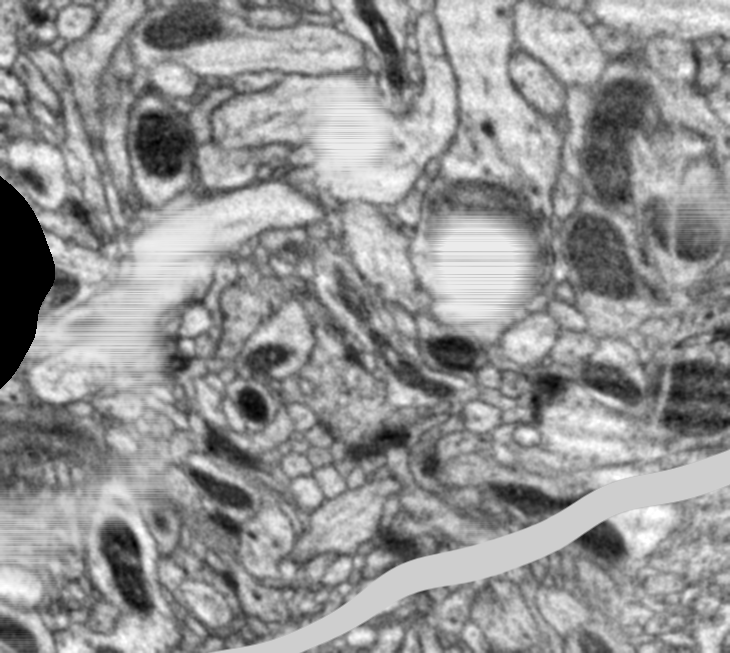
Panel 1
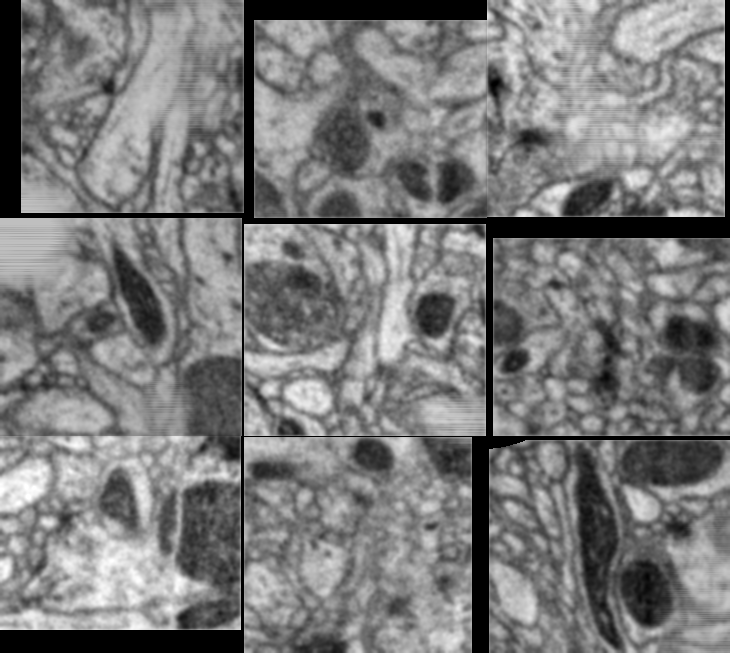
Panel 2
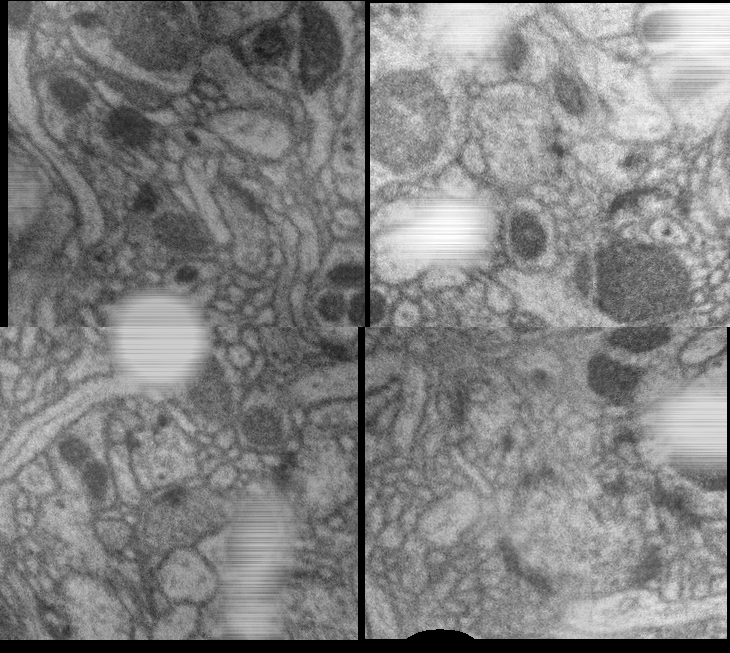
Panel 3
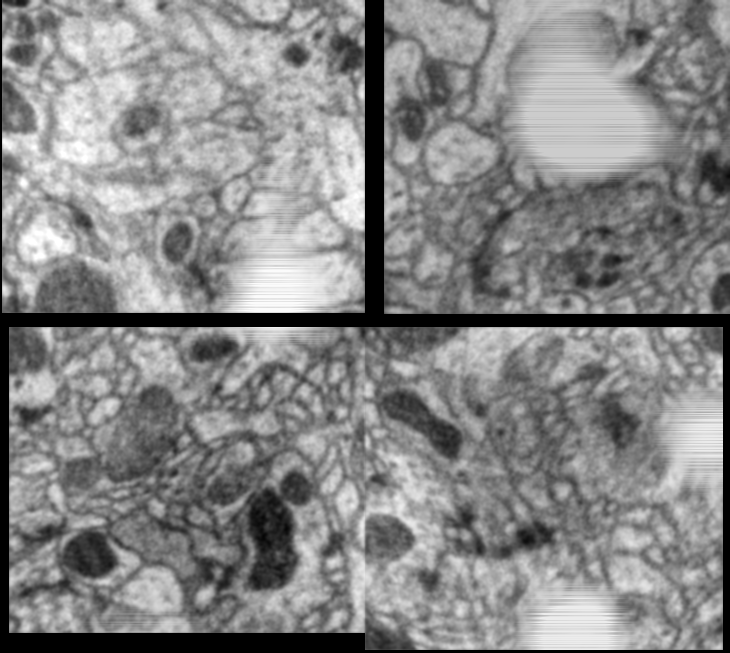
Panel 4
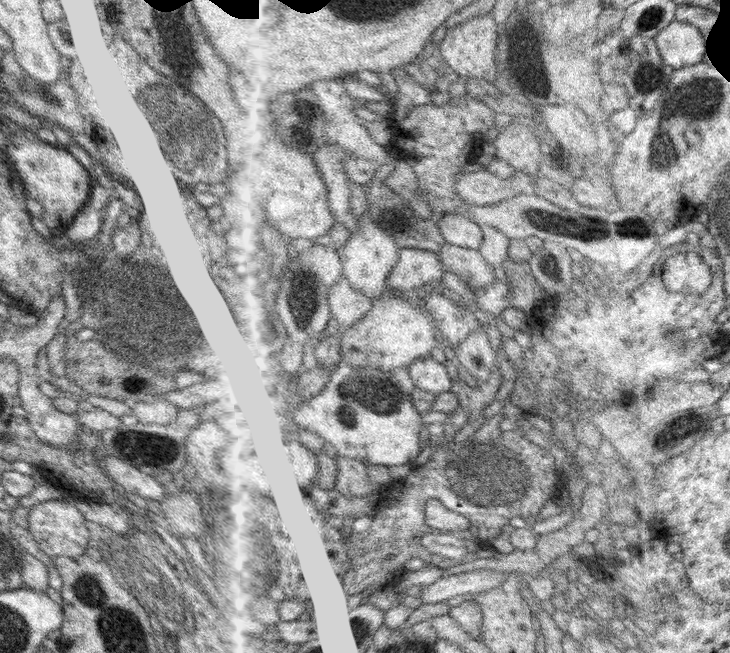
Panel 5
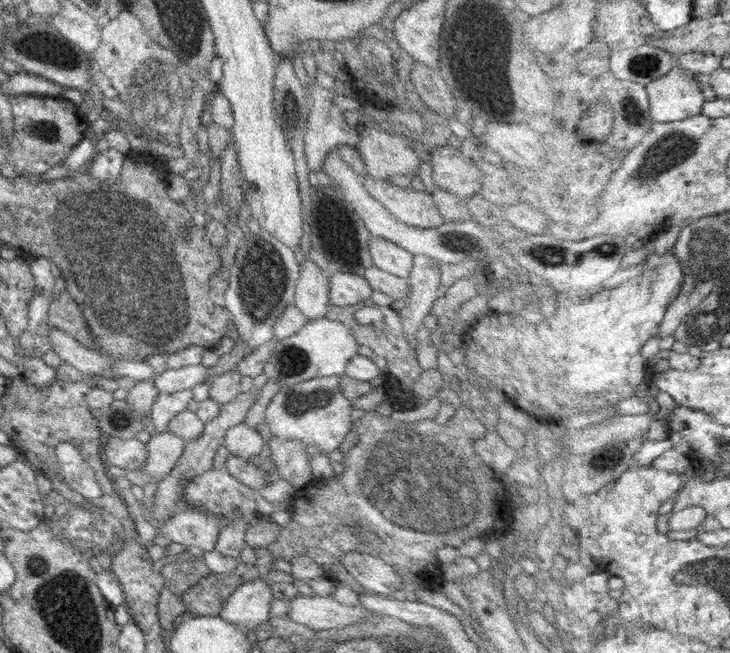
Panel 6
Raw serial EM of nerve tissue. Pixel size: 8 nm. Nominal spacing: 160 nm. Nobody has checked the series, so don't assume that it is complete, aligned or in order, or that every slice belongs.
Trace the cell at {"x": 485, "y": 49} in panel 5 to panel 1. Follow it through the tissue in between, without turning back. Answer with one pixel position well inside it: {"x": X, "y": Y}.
{"x": 533, "y": 81}

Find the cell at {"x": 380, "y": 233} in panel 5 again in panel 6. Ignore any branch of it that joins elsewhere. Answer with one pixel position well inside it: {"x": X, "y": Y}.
{"x": 311, "y": 295}

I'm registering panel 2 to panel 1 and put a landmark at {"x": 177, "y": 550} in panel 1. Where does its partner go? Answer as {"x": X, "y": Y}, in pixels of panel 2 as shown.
{"x": 458, "y": 325}

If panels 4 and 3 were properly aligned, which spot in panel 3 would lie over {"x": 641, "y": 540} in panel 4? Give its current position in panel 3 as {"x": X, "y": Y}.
{"x": 415, "y": 495}

